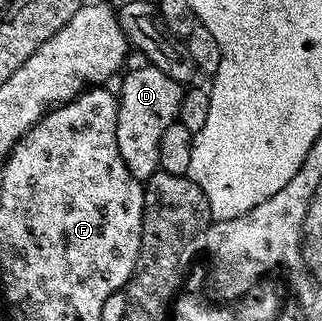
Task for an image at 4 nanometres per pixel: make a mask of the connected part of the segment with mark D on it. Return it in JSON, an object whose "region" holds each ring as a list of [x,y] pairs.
{"region":[[[142,63],[139,69],[125,74],[117,95],[116,147],[120,147],[124,167],[140,182],[144,183],[152,174],[159,172],[160,138],[170,125],[177,122],[183,92],[179,82],[168,79],[164,71],[149,63]]]}

